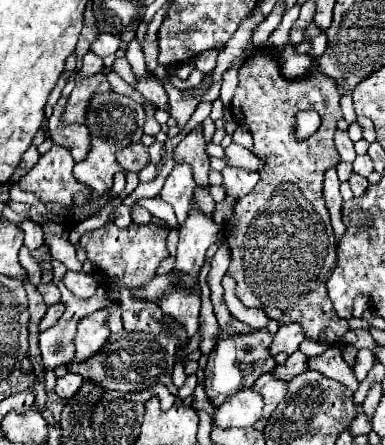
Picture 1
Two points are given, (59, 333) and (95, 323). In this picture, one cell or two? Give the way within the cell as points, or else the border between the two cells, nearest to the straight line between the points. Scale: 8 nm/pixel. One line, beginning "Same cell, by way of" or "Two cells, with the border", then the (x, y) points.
Two cells, with the border (74, 361), (76, 353), (74, 338), (77, 334), (80, 320), (98, 310), (108, 309)

